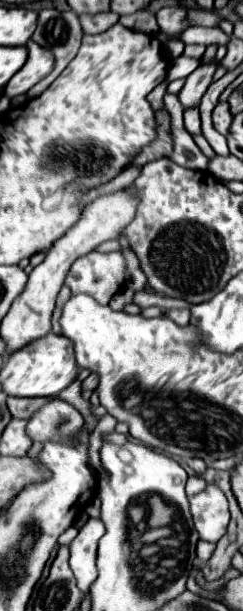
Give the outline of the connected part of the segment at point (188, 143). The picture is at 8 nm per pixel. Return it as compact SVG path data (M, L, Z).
M166 94L164 96L166 106L170 108L170 118L172 118L172 138L174 138L174 152L170 154L170 160L174 160L182 168L194 168L194 170L206 170L208 168L208 158L200 152L196 146L194 138L188 134L184 128L184 108L178 96Z

